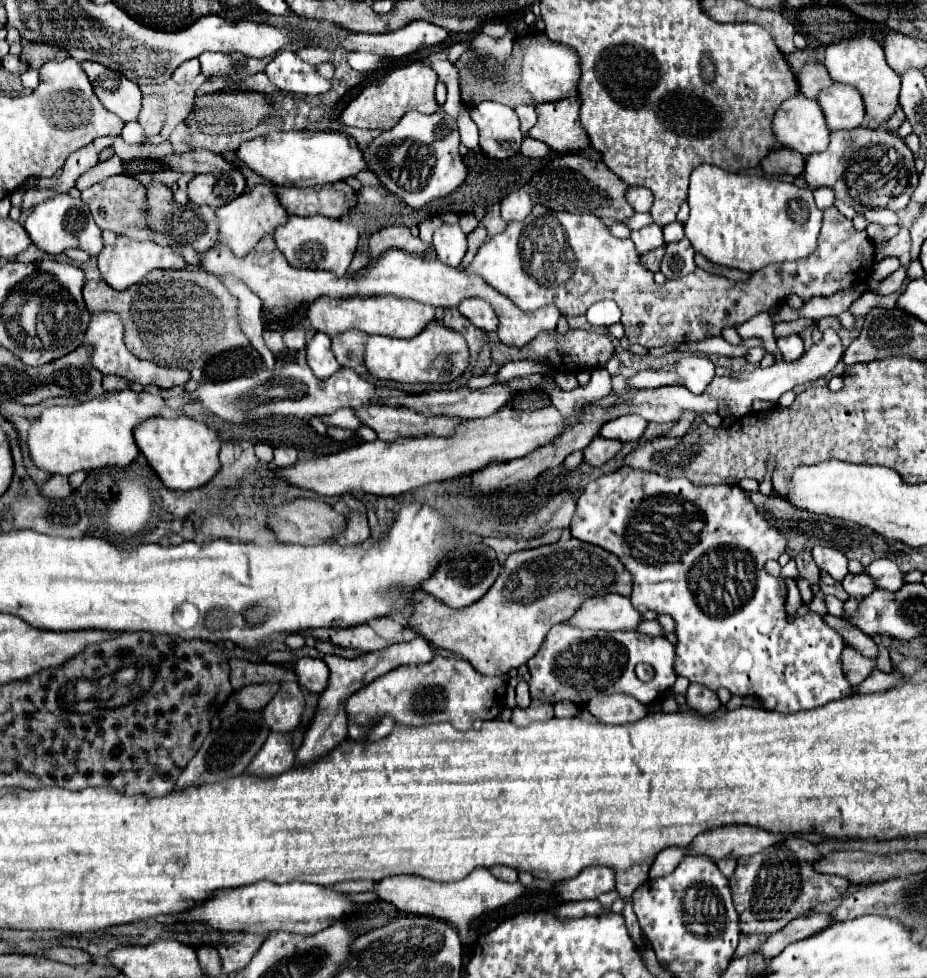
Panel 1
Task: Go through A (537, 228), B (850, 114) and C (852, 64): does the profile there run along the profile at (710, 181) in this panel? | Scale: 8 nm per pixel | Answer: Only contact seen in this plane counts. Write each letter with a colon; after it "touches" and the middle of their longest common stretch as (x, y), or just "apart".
A: touches (818, 235)
B: apart
C: apart

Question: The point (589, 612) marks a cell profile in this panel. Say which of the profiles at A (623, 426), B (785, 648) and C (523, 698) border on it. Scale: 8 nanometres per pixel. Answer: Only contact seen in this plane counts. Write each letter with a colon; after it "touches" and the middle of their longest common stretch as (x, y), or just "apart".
A: apart
B: touches (634, 606)
C: apart

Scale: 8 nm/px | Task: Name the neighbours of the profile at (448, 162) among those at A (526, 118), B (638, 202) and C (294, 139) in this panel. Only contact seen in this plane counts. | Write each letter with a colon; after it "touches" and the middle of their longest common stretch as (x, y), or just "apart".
A: apart
B: apart
C: touches (364, 160)

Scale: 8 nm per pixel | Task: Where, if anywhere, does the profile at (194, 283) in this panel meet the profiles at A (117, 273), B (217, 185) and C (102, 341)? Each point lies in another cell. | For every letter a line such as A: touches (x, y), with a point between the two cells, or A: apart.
A: touches (141, 279)
B: apart
C: touches (130, 350)

